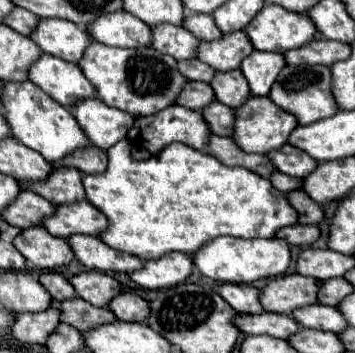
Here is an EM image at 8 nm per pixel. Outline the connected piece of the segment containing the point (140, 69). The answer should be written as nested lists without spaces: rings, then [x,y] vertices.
[[[93,41],[91,47],[87,47],[83,59],[79,61],[79,67],[95,85],[101,101],[135,117],[155,115],[155,111],[175,105],[179,91],[183,91],[183,87],[189,83],[187,79],[183,79],[183,75],[179,75],[177,61],[171,59],[171,55],[155,51],[153,47],[117,49]]]

